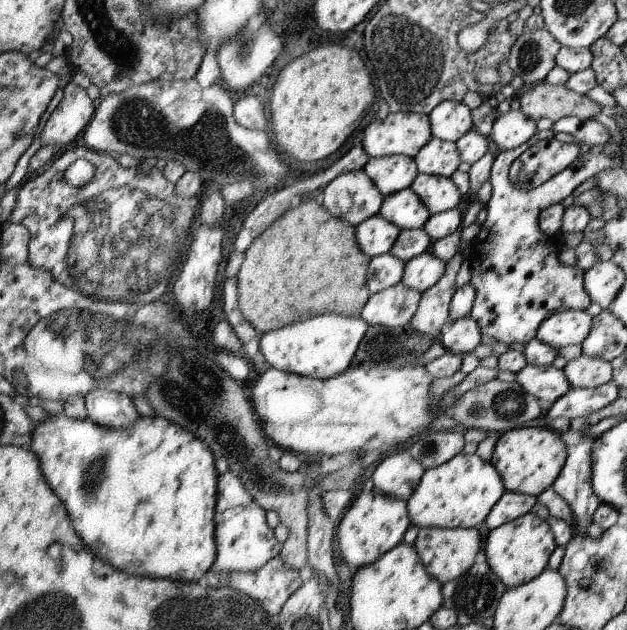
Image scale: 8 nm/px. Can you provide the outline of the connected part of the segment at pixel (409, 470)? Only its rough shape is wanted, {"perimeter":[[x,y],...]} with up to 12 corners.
{"perimeter":[[409,450],[386,456],[370,480],[381,493],[406,502],[423,465]]}

